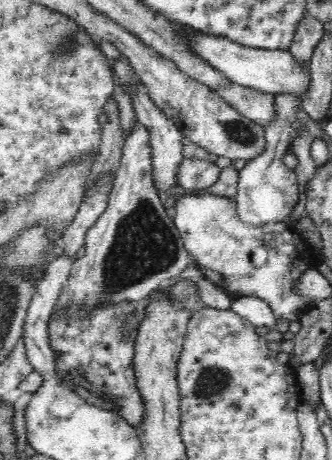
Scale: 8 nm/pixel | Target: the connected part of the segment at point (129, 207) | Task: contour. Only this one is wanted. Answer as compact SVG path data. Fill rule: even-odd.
M138 123L132 135L123 145L120 168L114 179L106 211L88 229L85 235L85 254L77 259L70 271L68 283L62 287L60 297L54 305L51 317L77 318L84 323L86 317L109 306L120 306L125 302L138 303L160 289L170 288L181 278L182 271L192 258L183 246L183 239L175 226L175 220L166 214L161 196L151 181L150 132Z

